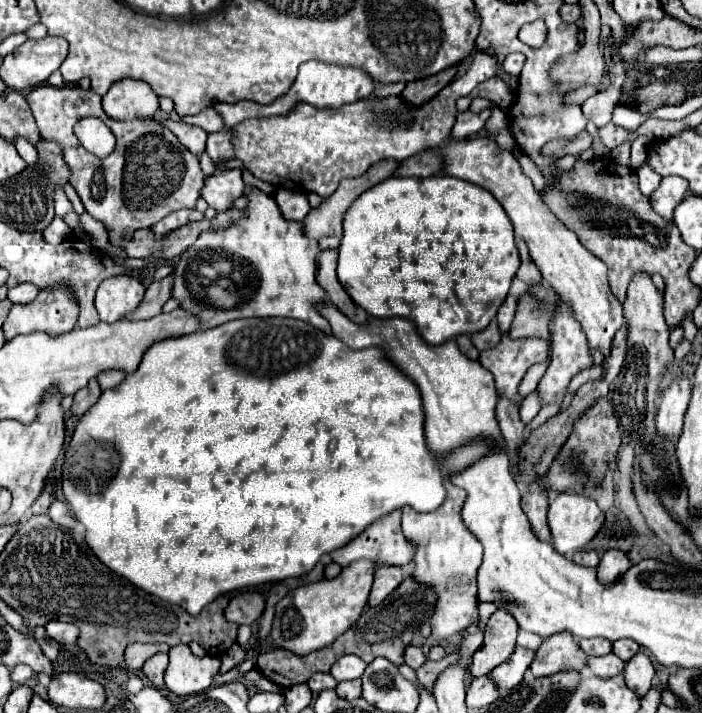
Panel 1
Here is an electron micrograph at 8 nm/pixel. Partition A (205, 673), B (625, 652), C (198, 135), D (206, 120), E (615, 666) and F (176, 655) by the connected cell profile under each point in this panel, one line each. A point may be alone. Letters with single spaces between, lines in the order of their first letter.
A F
B
C
D
E

